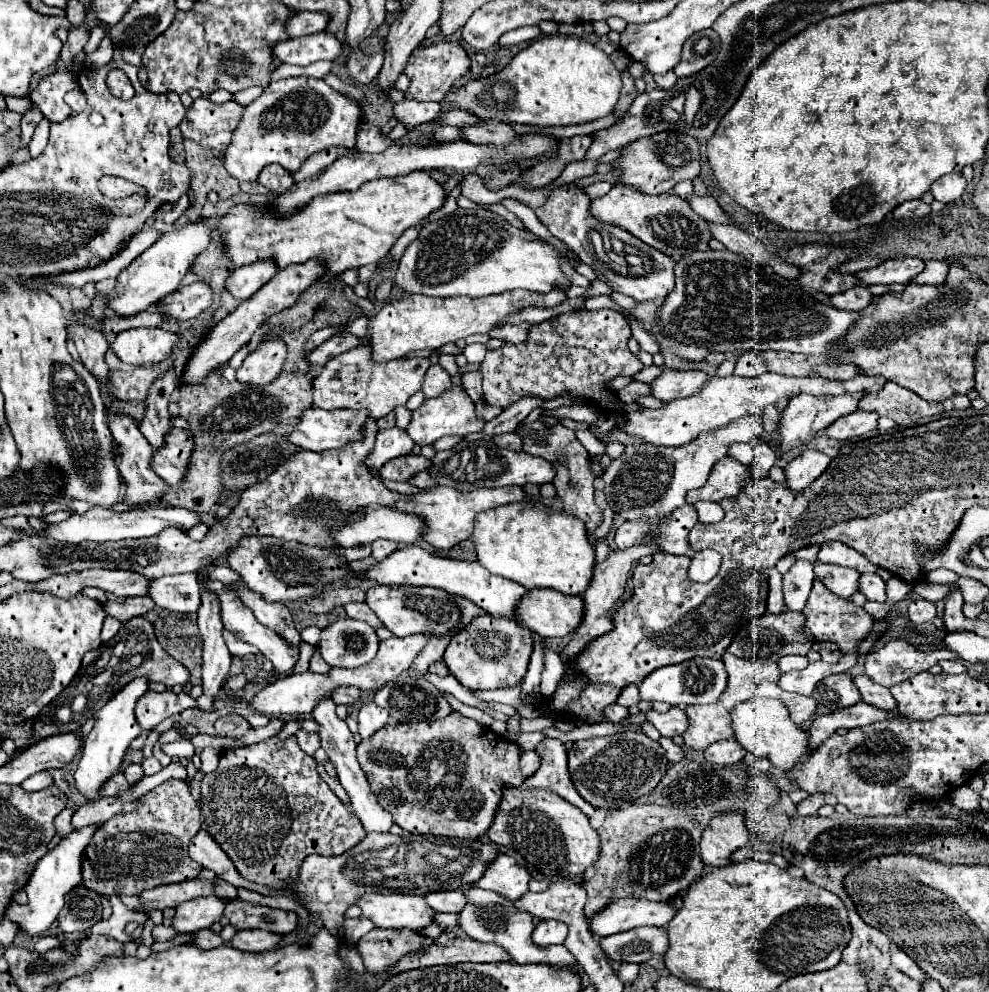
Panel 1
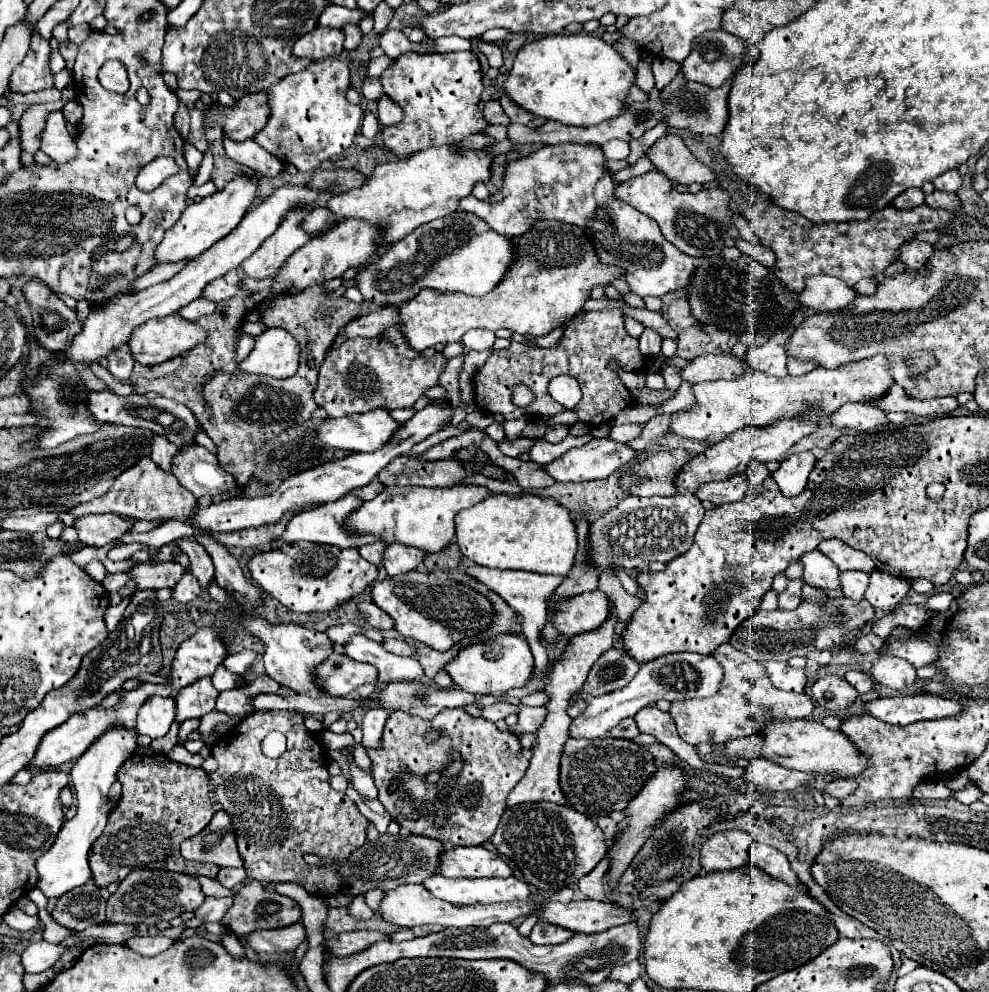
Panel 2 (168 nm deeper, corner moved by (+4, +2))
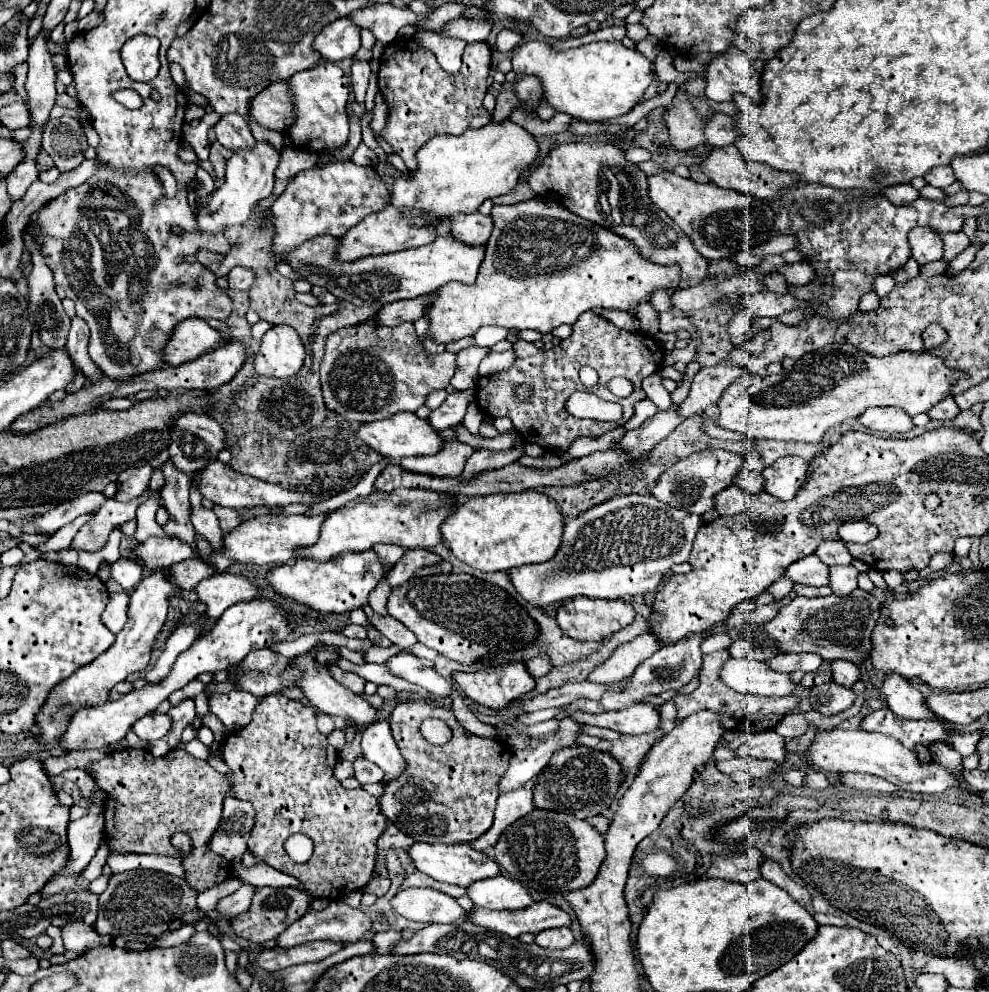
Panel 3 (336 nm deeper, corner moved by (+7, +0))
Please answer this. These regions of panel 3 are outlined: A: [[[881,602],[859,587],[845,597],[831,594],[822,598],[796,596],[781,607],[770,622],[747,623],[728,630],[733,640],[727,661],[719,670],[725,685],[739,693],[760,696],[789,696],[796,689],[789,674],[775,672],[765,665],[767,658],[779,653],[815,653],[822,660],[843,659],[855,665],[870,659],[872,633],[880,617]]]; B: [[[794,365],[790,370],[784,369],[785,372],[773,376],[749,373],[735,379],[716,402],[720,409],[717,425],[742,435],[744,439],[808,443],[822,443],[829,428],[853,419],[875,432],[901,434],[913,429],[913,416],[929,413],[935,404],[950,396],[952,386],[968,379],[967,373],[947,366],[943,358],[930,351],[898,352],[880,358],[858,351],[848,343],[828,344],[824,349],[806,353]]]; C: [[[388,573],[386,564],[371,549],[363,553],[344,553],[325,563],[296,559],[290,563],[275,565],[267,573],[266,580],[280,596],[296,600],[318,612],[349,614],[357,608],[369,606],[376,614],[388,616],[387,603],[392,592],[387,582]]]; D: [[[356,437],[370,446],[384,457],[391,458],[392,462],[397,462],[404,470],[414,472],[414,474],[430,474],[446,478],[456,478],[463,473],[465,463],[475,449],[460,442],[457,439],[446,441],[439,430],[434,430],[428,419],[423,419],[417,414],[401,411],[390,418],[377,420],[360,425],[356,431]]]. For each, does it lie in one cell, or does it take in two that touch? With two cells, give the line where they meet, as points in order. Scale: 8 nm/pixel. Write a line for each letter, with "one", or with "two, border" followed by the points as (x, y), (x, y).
A: two, border (728, 657), (752, 658), (764, 661)
B: two, border (912, 416), (899, 407), (873, 406), (867, 408), (856, 419)
C: two, border (386, 575), (368, 595), (366, 600), (368, 605)
D: two, border (446, 441), (437, 453), (408, 455), (397, 462)

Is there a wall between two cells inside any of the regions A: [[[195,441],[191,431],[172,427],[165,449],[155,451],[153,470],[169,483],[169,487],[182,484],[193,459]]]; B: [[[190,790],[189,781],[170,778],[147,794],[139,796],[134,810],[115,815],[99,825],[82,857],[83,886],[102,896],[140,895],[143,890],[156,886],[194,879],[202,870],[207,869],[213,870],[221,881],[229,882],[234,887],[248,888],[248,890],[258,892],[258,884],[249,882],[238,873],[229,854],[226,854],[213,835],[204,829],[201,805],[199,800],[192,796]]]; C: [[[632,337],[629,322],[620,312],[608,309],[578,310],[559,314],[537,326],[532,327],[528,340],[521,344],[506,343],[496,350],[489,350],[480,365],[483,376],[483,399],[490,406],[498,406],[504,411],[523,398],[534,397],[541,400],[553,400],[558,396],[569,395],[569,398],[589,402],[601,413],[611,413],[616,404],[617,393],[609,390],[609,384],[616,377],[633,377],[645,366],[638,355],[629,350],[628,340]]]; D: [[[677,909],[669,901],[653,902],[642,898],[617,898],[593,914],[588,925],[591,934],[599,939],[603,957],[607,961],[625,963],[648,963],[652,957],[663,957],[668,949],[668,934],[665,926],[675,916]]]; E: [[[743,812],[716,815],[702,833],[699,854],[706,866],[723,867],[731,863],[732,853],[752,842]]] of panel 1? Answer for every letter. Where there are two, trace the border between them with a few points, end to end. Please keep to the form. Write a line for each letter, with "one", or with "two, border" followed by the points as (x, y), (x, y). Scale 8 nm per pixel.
A: one
B: two, border (203, 829), (200, 829), (189, 840), (187, 852), (197, 863), (205, 868)
C: one
D: two, border (664, 927), (642, 925), (598, 938)
E: one

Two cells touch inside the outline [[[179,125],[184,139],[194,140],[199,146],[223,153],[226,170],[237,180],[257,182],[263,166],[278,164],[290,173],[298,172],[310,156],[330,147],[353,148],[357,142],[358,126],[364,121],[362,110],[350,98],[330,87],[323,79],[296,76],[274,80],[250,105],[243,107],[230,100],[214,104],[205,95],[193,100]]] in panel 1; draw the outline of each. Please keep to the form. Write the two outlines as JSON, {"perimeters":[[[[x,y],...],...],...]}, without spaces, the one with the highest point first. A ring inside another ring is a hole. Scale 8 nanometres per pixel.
{"perimeters":[[[[296,76],[274,80],[250,105],[245,107],[244,115],[232,135],[226,153],[223,153],[226,170],[237,180],[257,182],[263,166],[278,164],[290,173],[298,172],[310,156],[330,147],[353,148],[357,142],[358,126],[364,121],[362,110],[350,98],[330,87],[323,79],[312,76]]],[[[205,95],[193,102],[179,125],[183,138],[226,153],[245,107],[233,100],[214,104]]]]}

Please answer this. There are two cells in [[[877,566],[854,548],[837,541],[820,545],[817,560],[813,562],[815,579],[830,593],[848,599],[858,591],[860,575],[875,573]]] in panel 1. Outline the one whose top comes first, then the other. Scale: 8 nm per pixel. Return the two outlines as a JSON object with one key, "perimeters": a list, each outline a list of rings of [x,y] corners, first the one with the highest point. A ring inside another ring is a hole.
{"perimeters":[[[[837,541],[826,542],[820,545],[817,560],[825,564],[836,564],[856,570],[862,574],[875,573],[877,566],[859,554],[854,548]]],[[[815,560],[813,571],[815,579],[822,582],[830,593],[836,594],[839,598],[848,599],[858,591],[861,574],[856,570]]]]}

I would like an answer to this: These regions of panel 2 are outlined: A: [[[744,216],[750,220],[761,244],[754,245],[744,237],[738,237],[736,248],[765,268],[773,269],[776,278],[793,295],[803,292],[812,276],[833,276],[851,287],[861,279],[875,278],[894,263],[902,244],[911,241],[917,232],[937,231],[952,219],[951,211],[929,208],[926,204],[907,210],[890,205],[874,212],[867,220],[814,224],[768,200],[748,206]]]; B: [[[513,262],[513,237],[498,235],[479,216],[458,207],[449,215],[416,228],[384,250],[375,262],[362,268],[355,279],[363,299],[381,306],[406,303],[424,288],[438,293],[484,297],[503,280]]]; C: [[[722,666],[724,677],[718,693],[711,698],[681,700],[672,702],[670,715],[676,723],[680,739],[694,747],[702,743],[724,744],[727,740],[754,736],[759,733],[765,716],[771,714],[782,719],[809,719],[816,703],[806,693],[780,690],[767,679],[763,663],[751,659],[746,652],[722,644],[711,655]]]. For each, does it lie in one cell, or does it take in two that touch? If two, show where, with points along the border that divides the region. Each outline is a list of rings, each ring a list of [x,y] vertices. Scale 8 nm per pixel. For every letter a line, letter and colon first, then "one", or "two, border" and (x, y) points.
A: two, border (760, 244), (765, 245), (773, 253), (775, 258), (773, 268)
B: one
C: one

